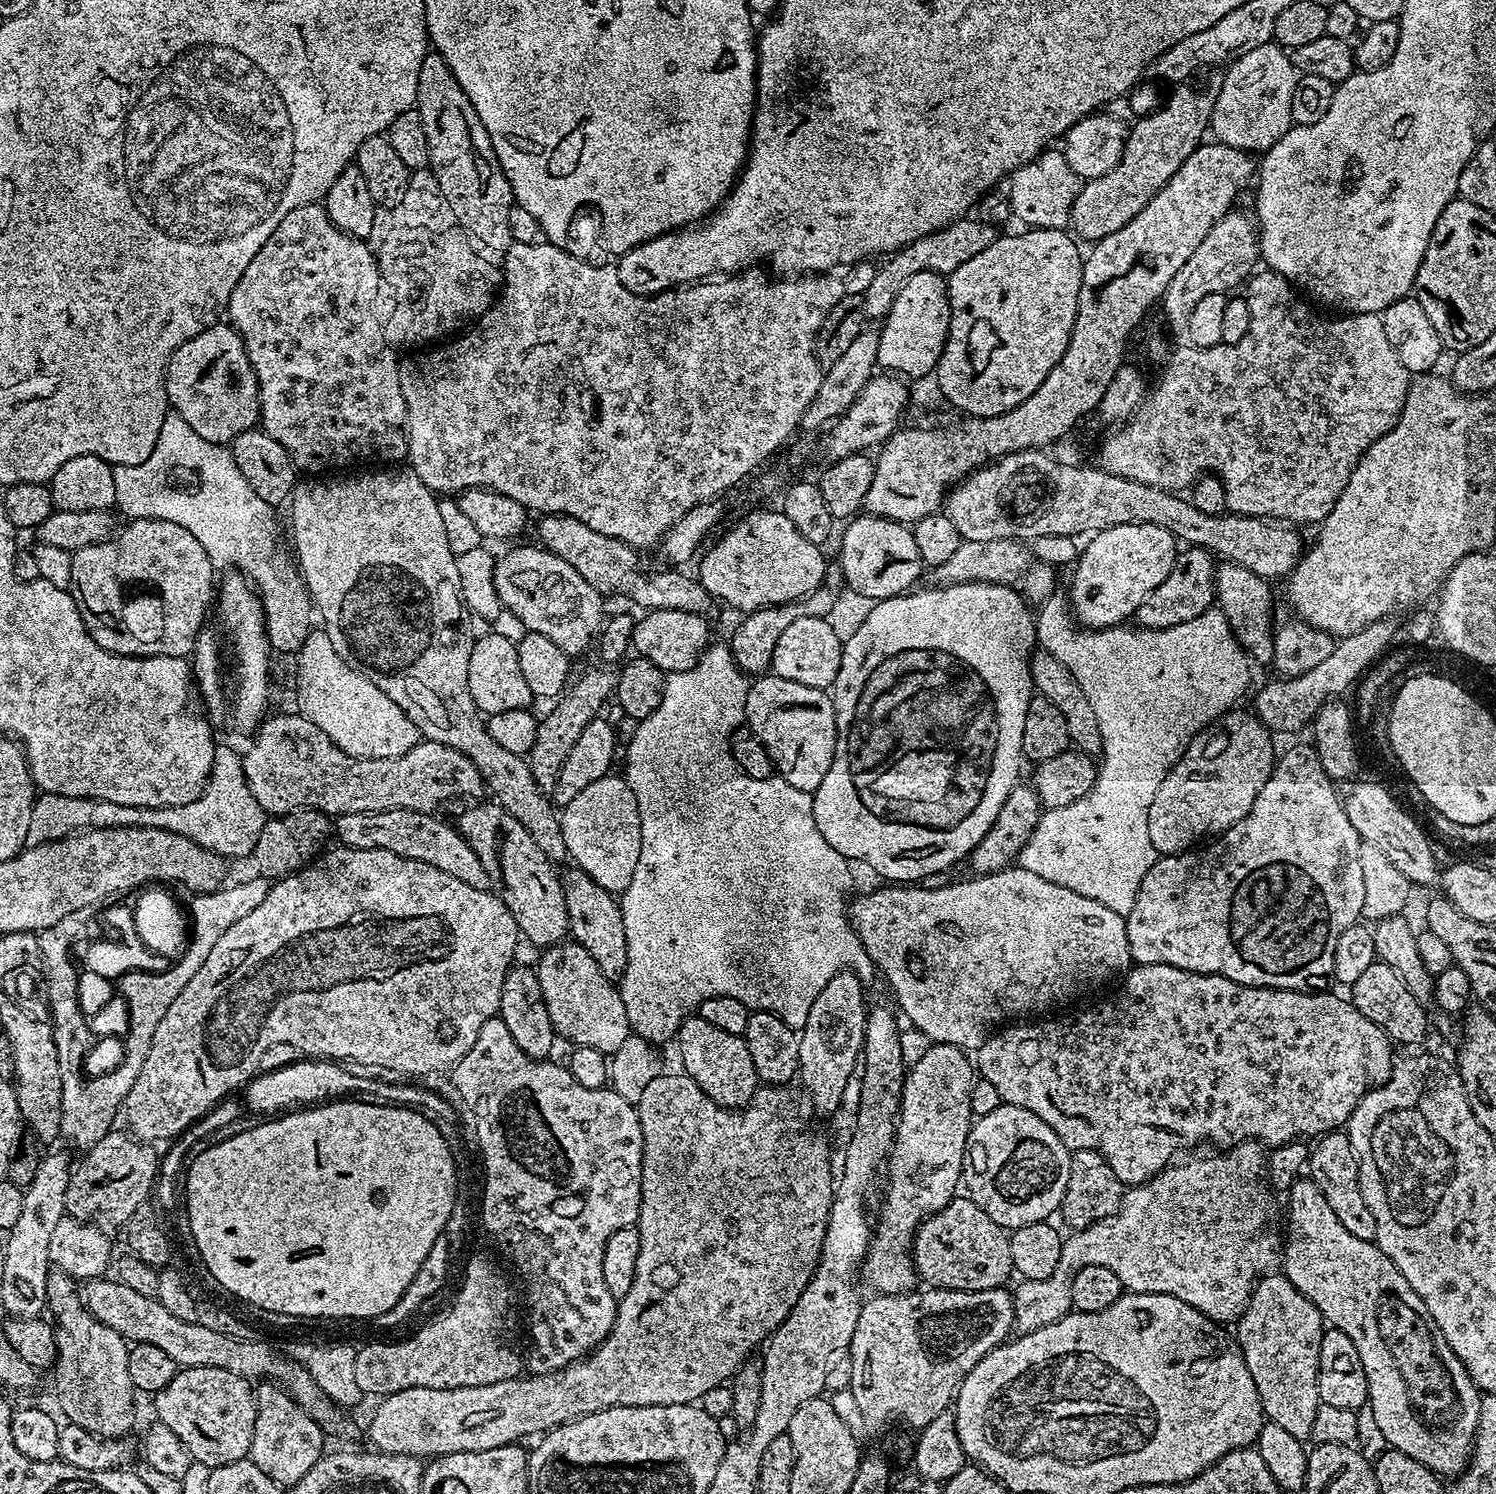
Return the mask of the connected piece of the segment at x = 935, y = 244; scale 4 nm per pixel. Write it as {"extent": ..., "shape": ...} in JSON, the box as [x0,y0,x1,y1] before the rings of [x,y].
{"extent":[862,216,997,320],"shape":[[[970,216],[961,217],[953,220],[946,227],[938,231],[924,235],[916,239],[914,243],[908,244],[896,253],[889,255],[884,264],[877,267],[876,274],[866,291],[862,293],[864,302],[864,315],[867,319],[877,318],[882,320],[888,315],[890,306],[893,305],[894,298],[897,297],[899,290],[905,283],[916,273],[936,272],[940,275],[947,276],[953,273],[963,262],[968,262],[987,246],[993,244],[997,237],[997,231],[991,223],[987,223],[978,218],[970,219]]]}

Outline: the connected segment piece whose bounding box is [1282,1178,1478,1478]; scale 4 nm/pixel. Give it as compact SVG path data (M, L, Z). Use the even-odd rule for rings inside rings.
M1297 1179L1288 1197L1286 1239L1282 1244L1282 1275L1303 1296L1310 1298L1310 1302L1314 1302L1331 1327L1342 1330L1342 1334L1354 1342L1358 1358L1362 1358L1362 1366L1366 1366L1368 1404L1373 1408L1374 1419L1385 1435L1386 1444L1422 1462L1441 1477L1448 1478L1451 1472L1463 1472L1466 1467L1466 1449L1470 1444L1469 1438L1476 1435L1478 1416L1475 1411L1464 1416L1464 1432L1468 1440L1464 1436L1452 1436L1452 1423L1456 1420L1456 1392L1452 1389L1452 1376L1463 1381L1466 1373L1436 1329L1434 1318L1430 1318L1430 1310L1426 1310L1426 1302L1414 1294L1410 1282L1402 1278L1398 1266L1386 1258L1384 1251L1375 1242L1354 1238L1354 1234L1350 1234L1350 1230L1338 1222L1334 1210L1330 1210L1330 1202L1326 1202L1322 1190L1318 1190L1312 1179ZM1448 1364L1453 1364L1452 1376L1448 1373Z

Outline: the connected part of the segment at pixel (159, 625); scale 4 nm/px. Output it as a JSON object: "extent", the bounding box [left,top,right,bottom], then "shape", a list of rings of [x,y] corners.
{"extent":[72,518,214,657],"shape":[[[154,518],[129,519],[125,528],[117,527],[112,535],[92,546],[72,553],[72,588],[84,613],[84,622],[92,637],[107,649],[123,649],[124,640],[116,631],[125,632],[136,644],[149,644],[149,649],[160,649],[166,656],[191,657],[196,640],[205,627],[204,619],[214,604],[214,565],[202,550],[198,538],[178,526]]]}

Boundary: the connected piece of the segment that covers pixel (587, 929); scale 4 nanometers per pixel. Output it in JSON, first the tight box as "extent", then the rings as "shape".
{"extent":[562,866,626,982],"shape":[[[575,866],[569,869],[568,873],[563,873],[562,885],[571,939],[582,945],[594,962],[598,962],[598,970],[602,970],[608,980],[619,982],[626,970],[626,926],[622,926],[619,899],[598,886],[598,882],[582,869]]]}

